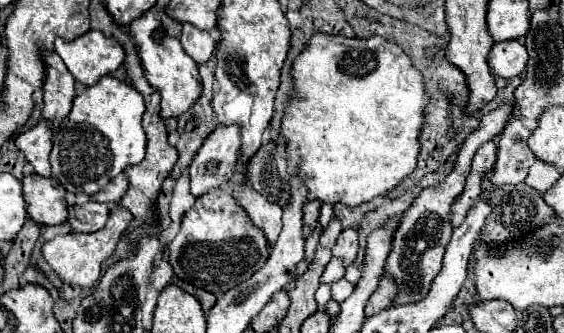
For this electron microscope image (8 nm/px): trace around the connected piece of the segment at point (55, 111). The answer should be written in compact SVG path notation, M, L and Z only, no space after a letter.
M48 52L44 60L46 60L46 82L42 88L44 92L42 118L48 120L54 126L54 130L58 130L62 120L68 116L72 100L76 96L74 78L56 52Z

